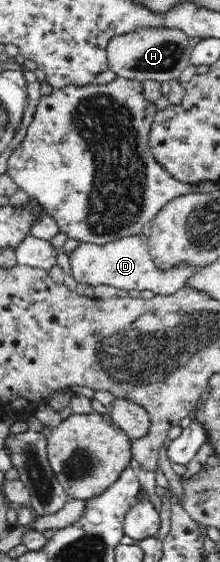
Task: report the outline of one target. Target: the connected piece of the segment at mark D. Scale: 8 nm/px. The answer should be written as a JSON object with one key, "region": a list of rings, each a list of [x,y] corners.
{"region":[[[143,234],[128,236],[113,243],[98,245],[84,243],[75,247],[69,254],[71,273],[77,283],[87,285],[111,285],[115,289],[137,289],[153,291],[159,296],[173,295],[186,285],[186,281],[201,267],[177,263],[171,269],[159,269],[152,260],[148,247],[148,238]]]}

